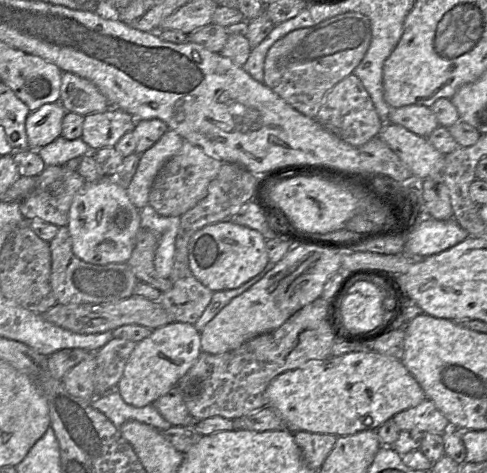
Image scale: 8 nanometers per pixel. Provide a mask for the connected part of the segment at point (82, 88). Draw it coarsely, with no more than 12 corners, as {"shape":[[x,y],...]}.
{"shape":[[62,73],[59,103],[87,116],[110,108],[91,81]]}

